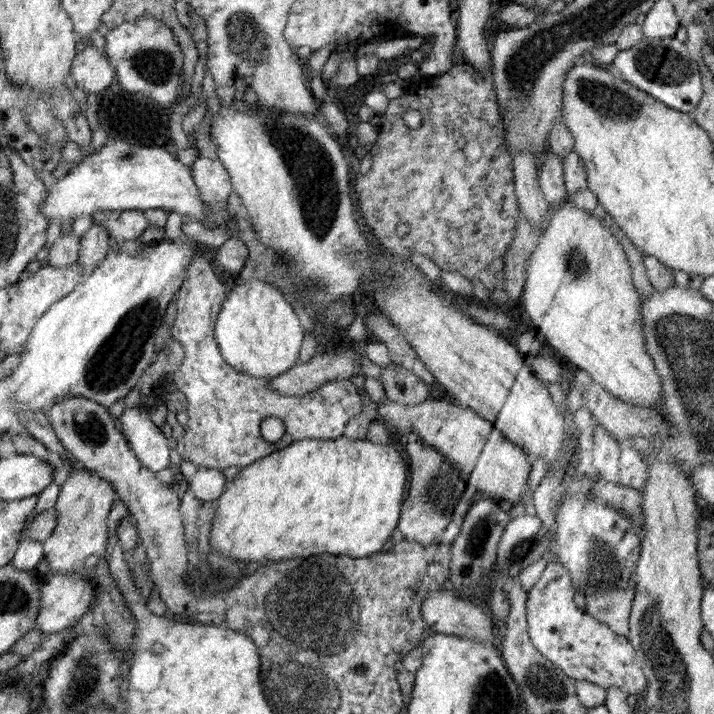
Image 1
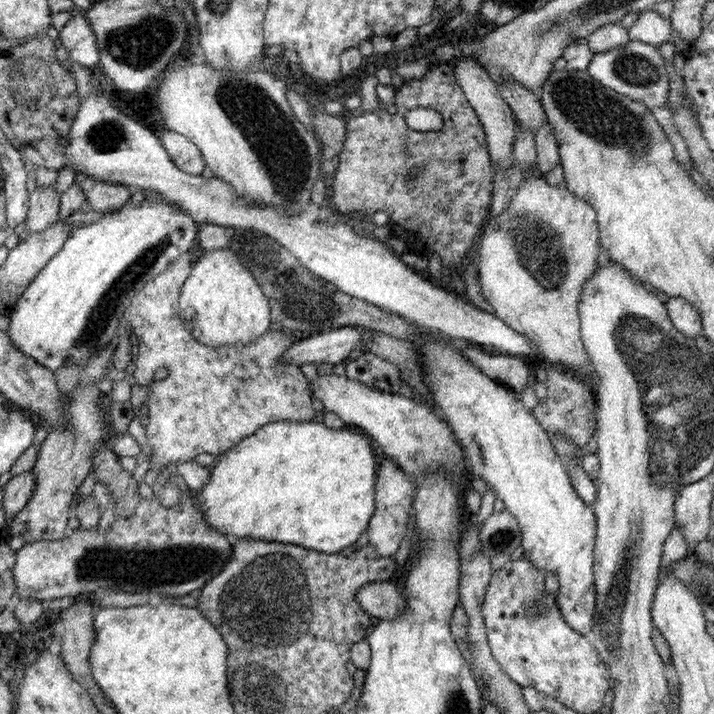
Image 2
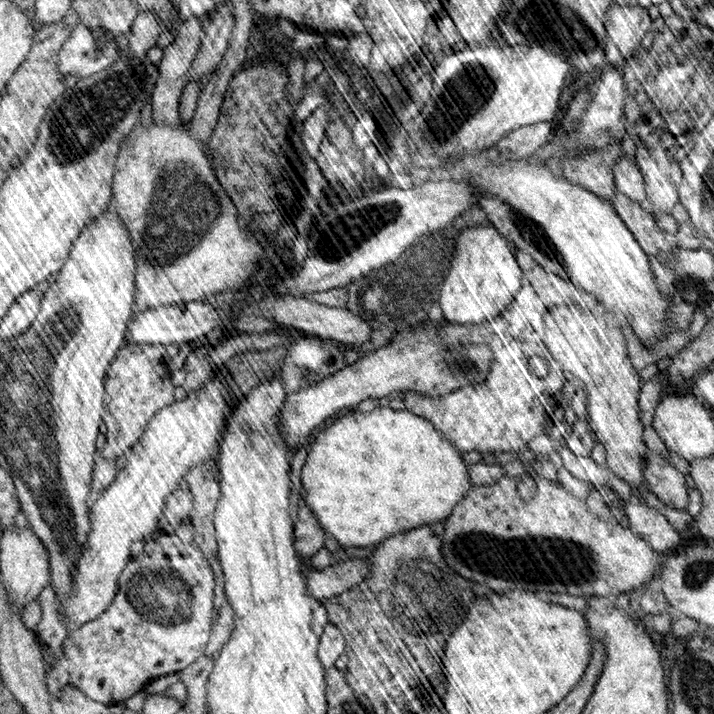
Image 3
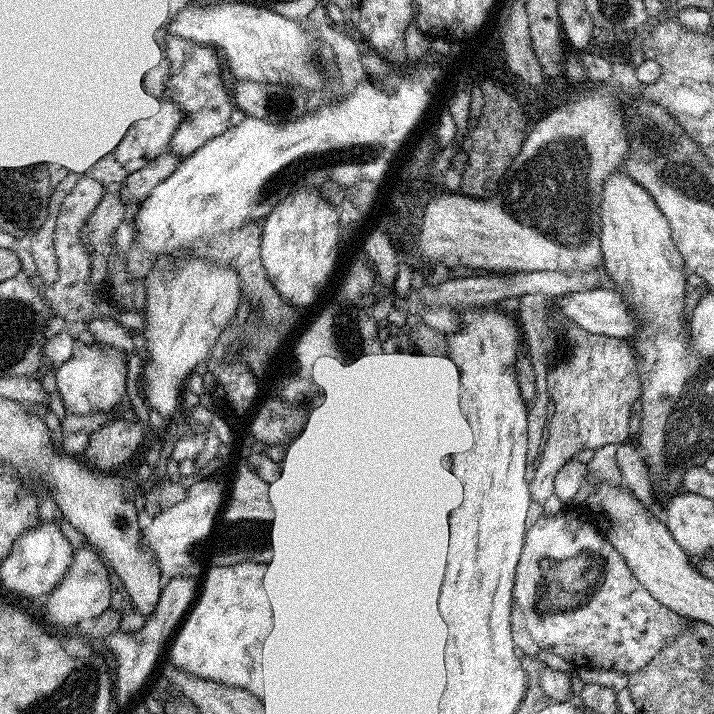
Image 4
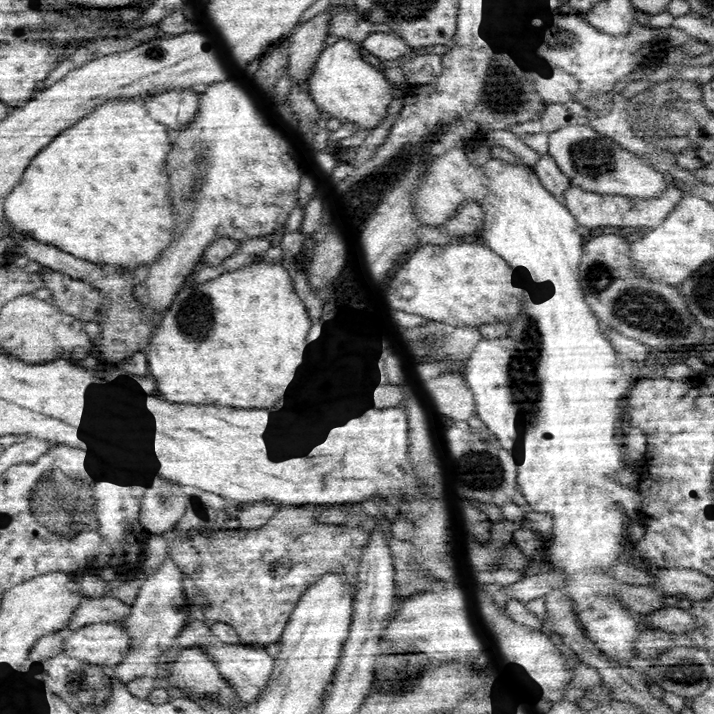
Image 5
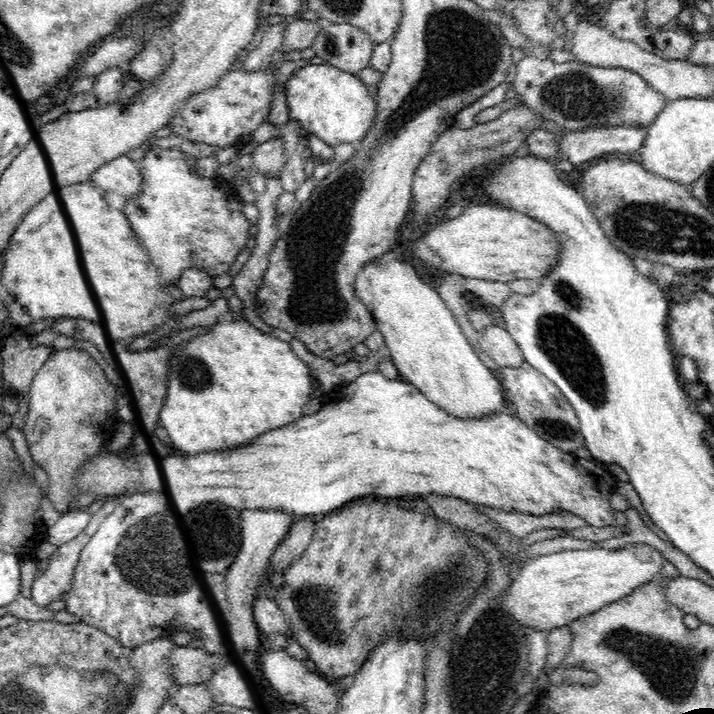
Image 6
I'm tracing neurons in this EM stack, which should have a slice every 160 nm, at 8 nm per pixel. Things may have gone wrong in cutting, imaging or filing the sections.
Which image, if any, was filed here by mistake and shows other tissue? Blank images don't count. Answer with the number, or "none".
none

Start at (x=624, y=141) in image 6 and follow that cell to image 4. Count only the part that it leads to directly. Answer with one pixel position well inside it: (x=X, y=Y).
(x=194, y=81)

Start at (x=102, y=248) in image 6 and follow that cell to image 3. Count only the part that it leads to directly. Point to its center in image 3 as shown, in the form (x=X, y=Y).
(x=513, y=658)

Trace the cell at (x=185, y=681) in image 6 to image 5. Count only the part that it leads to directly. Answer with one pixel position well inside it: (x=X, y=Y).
(x=105, y=610)

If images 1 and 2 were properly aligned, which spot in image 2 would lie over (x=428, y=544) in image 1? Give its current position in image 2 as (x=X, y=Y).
(x=388, y=539)

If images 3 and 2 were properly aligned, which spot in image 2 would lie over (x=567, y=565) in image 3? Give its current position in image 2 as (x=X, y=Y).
(x=125, y=567)

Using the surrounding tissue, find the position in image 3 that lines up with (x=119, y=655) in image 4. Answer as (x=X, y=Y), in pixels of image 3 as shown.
(x=652, y=649)

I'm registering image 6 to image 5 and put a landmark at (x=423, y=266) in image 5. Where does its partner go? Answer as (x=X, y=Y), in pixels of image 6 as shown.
(x=419, y=235)

